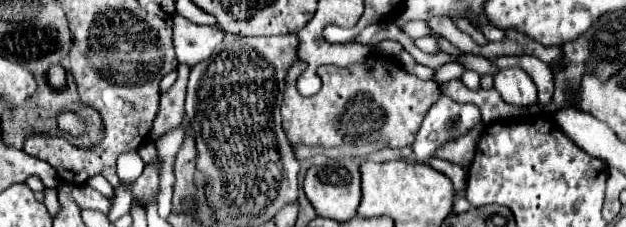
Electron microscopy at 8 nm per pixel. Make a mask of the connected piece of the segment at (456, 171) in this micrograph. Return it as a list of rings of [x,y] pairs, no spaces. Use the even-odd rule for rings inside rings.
[[[434,157],[429,159],[428,164],[433,169],[449,177],[457,193],[459,192],[459,189],[463,189],[466,186],[468,173],[462,166]],[[461,177],[463,177],[463,183],[461,183]]]

